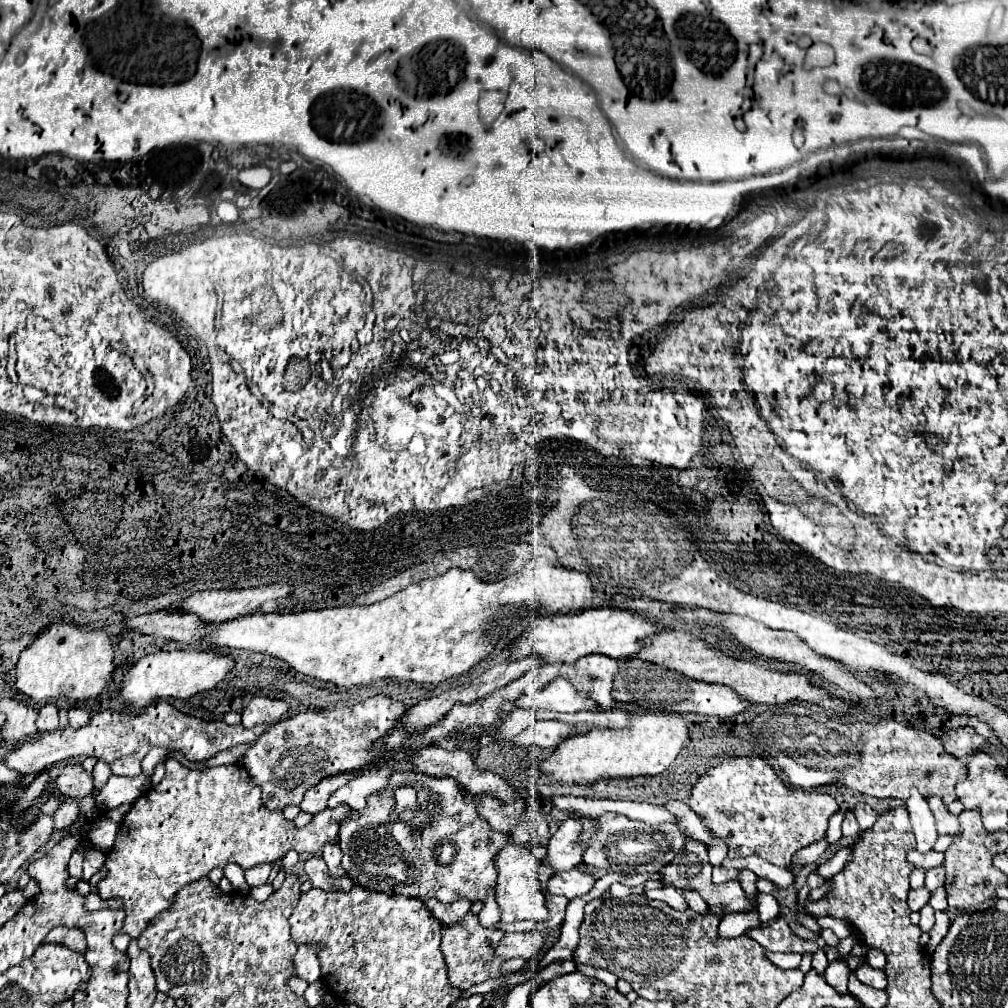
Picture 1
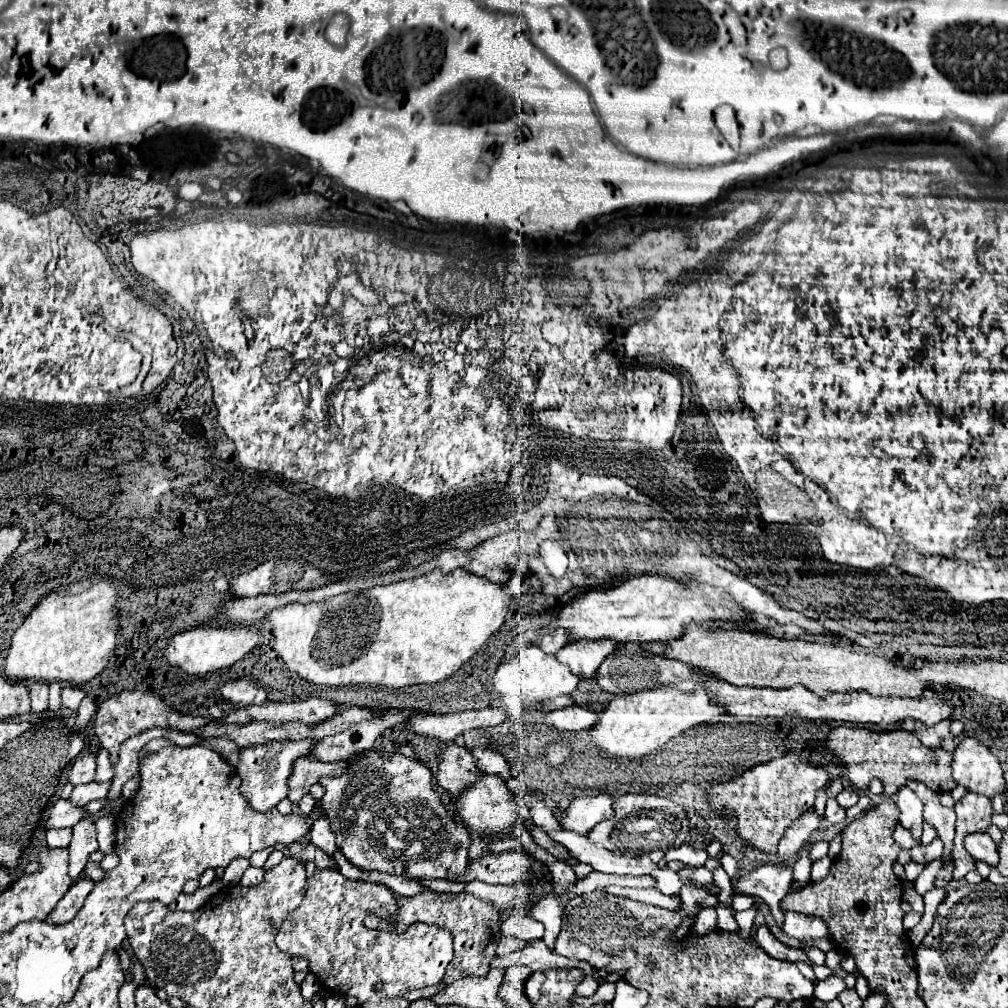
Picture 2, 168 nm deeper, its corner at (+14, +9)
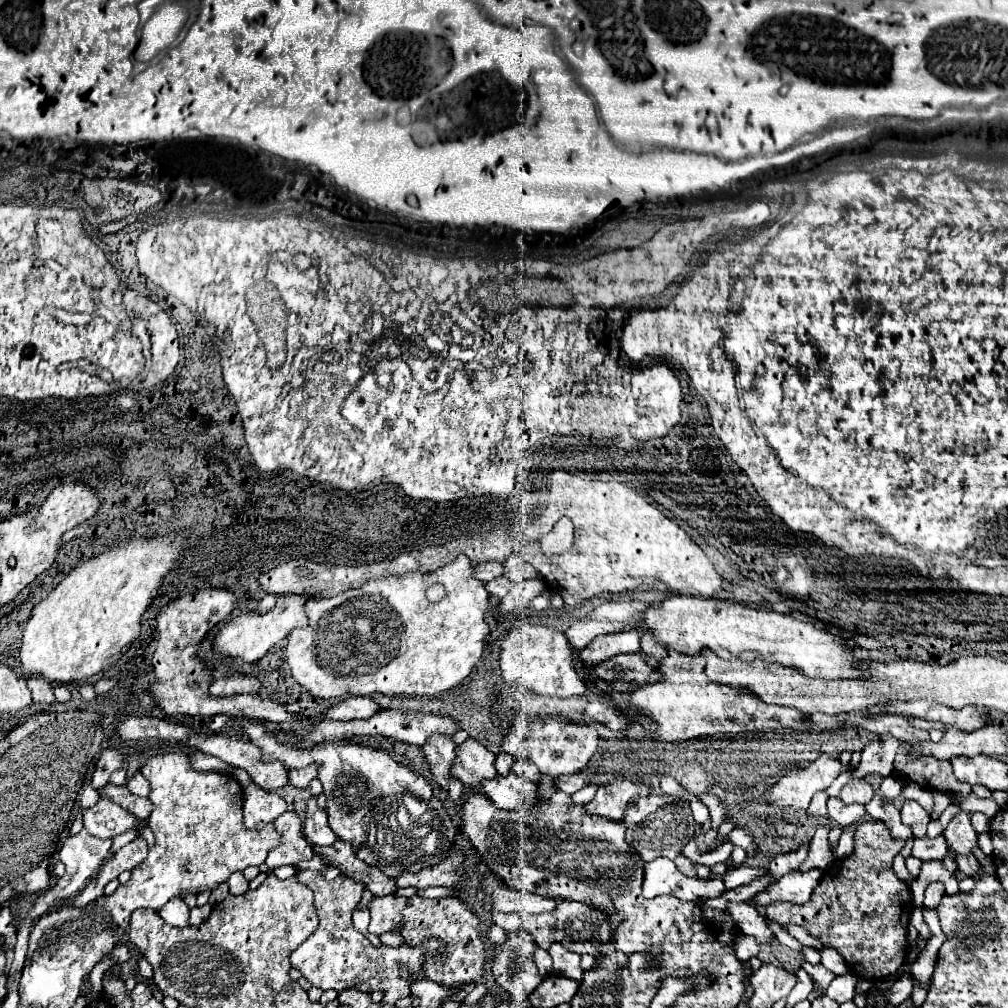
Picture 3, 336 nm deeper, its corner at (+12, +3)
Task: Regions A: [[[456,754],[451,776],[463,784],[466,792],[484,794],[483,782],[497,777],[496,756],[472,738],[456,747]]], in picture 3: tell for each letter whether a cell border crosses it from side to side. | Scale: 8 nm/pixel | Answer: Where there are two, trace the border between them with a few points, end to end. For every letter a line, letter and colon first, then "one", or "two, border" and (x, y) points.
A: one

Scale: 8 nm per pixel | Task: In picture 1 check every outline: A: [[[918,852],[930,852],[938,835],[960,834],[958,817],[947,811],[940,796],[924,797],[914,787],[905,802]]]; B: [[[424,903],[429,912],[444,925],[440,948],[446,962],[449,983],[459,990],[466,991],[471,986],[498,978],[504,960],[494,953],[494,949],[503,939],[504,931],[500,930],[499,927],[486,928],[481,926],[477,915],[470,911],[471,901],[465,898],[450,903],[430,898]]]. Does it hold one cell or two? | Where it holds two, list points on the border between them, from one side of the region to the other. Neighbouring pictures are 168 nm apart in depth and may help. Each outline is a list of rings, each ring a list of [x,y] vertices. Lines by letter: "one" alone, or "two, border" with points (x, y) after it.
A: two, border (926, 797), (926, 802), (932, 813), (935, 829), (938, 834)
B: two, border (469, 910), (459, 922), (454, 925), (444, 926)

